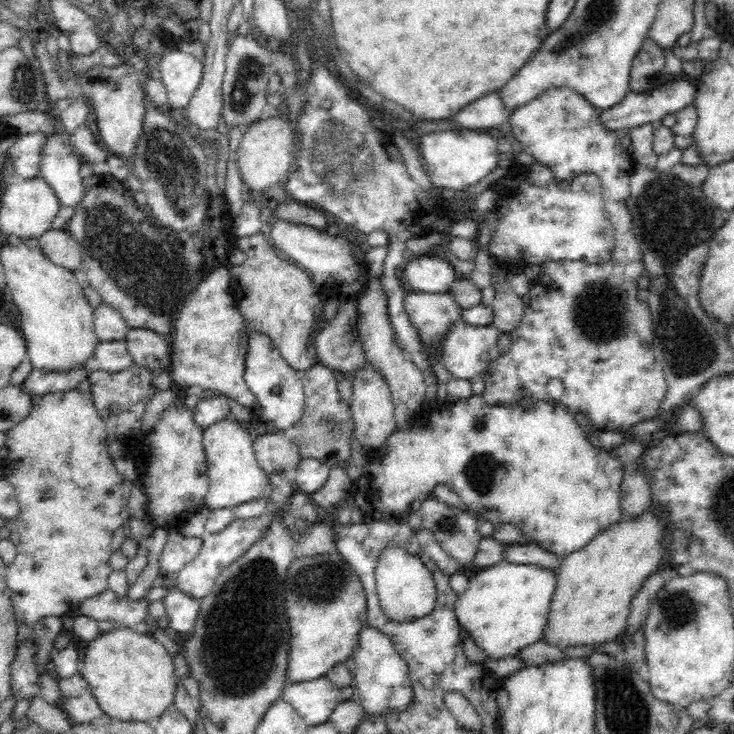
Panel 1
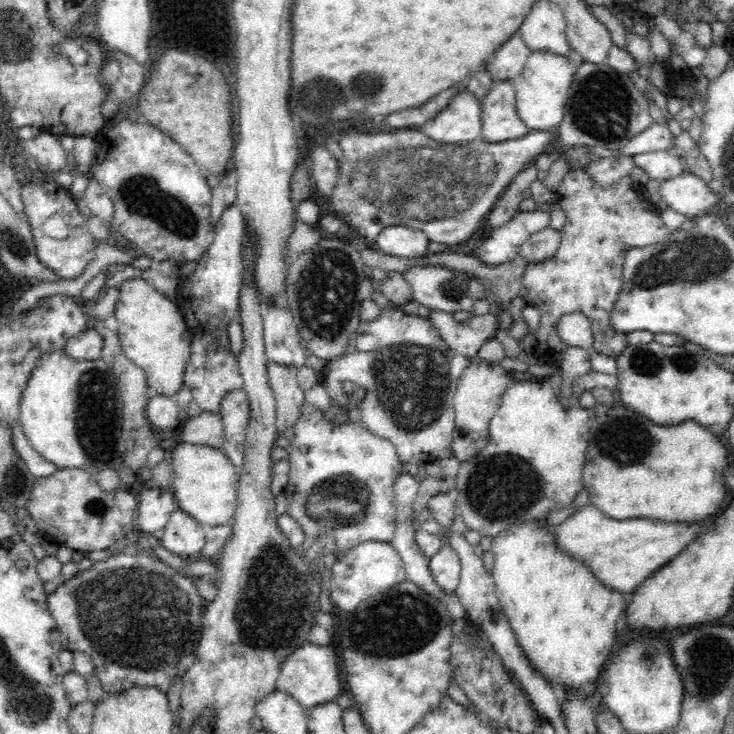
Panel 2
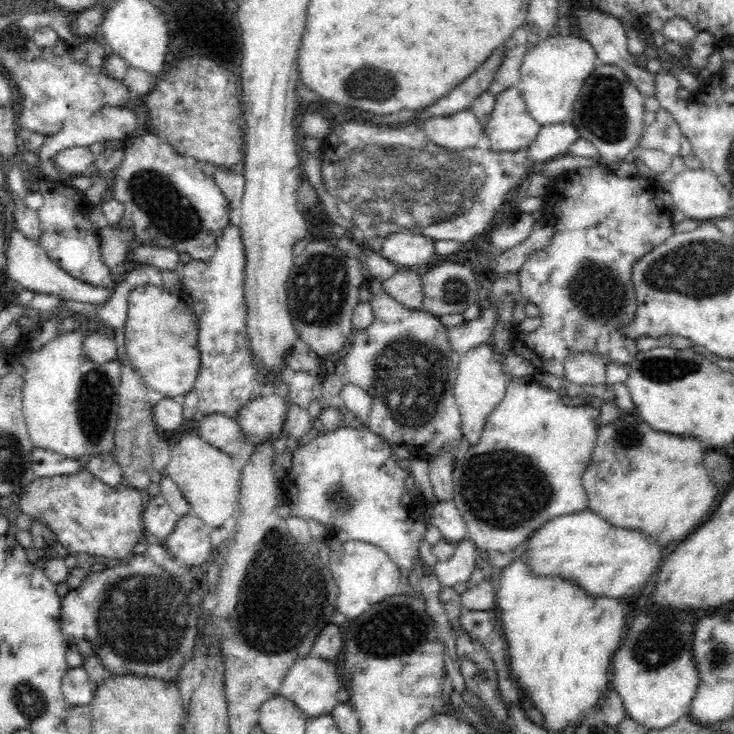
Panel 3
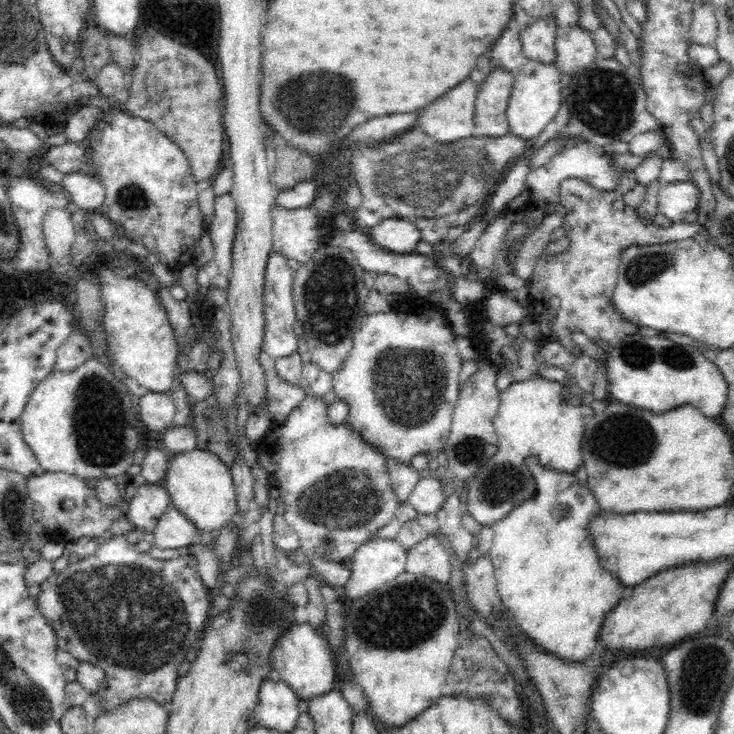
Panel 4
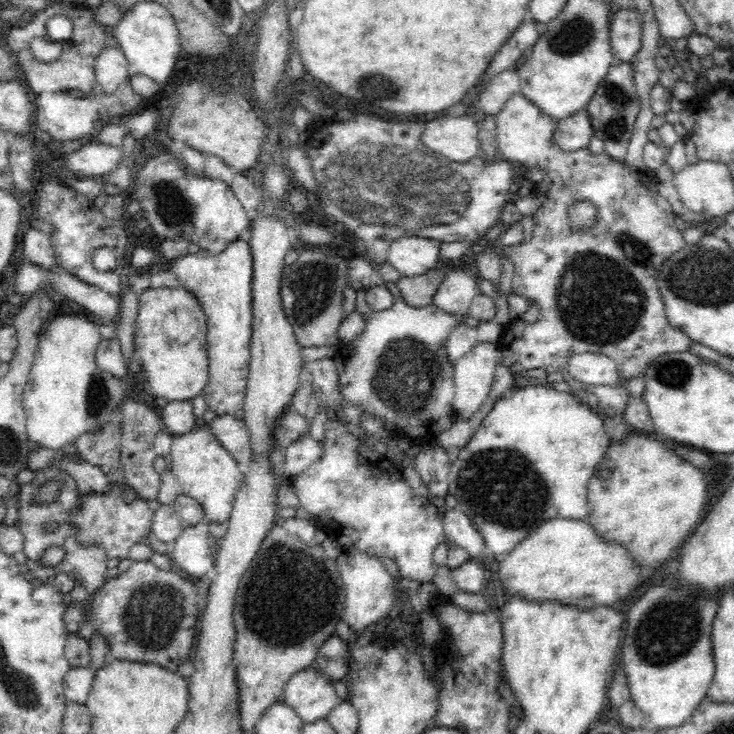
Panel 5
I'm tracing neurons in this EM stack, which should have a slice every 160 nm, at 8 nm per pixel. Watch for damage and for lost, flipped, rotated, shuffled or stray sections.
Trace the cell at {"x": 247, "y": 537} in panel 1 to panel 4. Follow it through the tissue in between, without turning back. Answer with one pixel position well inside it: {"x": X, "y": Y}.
{"x": 173, "y": 530}

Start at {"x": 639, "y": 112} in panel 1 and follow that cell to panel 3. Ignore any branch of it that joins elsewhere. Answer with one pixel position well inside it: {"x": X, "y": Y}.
{"x": 385, "y": 180}

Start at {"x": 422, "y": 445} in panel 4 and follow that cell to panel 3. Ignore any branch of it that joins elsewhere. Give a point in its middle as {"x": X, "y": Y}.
{"x": 404, "y": 361}

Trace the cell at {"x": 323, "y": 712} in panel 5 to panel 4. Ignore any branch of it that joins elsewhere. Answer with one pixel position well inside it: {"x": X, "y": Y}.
{"x": 301, "y": 658}

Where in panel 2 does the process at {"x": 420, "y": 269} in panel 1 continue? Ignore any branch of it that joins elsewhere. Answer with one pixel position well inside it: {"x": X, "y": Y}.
{"x": 401, "y": 242}

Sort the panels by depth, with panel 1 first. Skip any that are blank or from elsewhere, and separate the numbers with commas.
1, 5, 3, 2, 4

